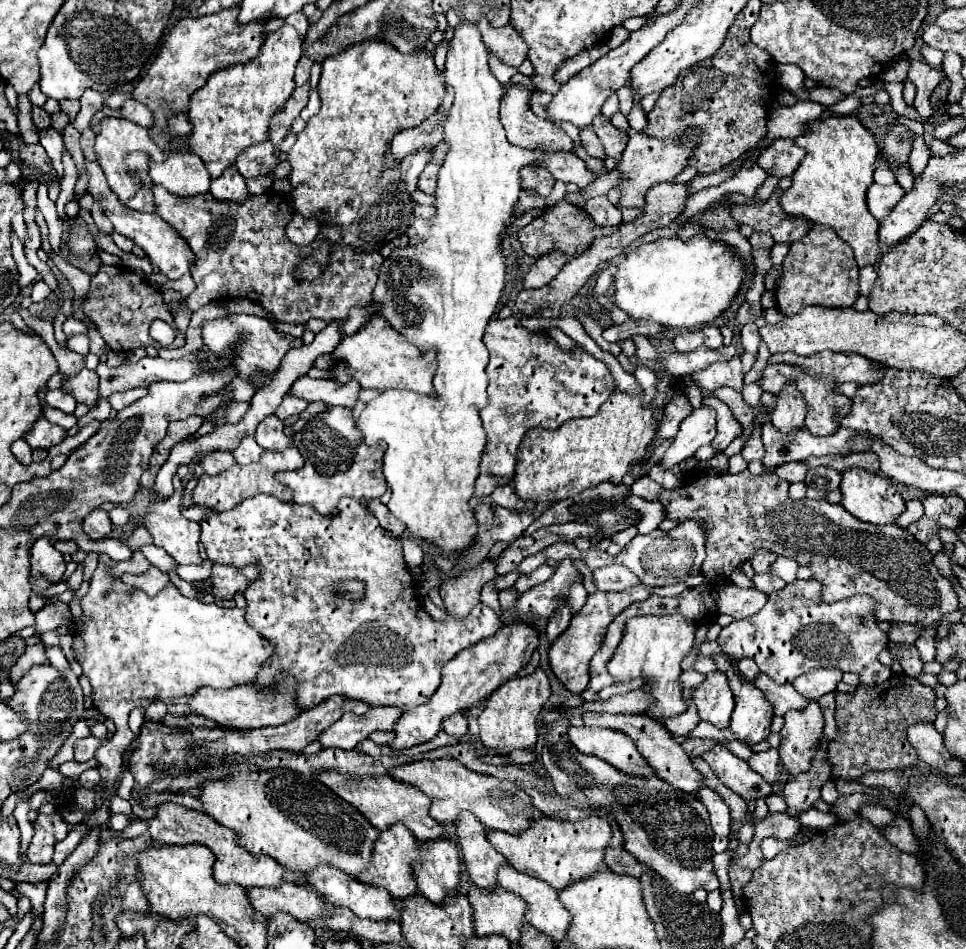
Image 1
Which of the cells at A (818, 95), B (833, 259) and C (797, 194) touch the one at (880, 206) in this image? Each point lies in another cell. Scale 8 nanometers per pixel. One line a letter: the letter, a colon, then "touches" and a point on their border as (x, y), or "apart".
A: apart
B: apart
C: touches (867, 205)

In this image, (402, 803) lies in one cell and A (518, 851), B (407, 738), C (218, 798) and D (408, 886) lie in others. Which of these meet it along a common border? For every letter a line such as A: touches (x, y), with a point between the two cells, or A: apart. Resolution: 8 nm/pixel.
A: apart
B: apart
C: touches (349, 802)
D: touches (405, 826)

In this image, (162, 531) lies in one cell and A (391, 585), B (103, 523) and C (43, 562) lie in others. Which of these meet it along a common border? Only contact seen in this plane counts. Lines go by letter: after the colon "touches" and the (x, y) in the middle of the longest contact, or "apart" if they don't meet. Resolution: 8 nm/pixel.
A: touches (200, 531)
B: apart
C: apart

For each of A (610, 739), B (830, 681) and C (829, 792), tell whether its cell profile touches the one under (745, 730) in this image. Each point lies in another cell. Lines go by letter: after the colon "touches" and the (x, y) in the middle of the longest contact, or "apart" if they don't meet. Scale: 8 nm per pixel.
A: apart
B: apart
C: apart

